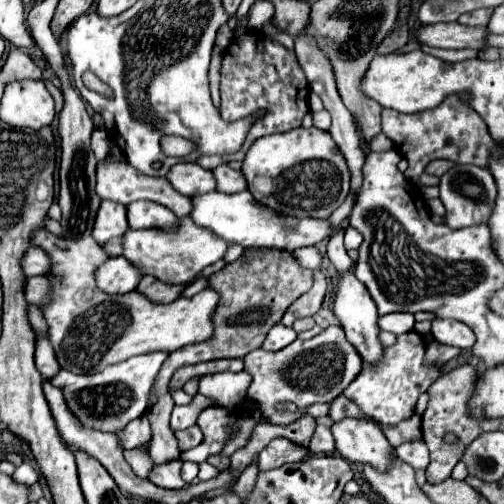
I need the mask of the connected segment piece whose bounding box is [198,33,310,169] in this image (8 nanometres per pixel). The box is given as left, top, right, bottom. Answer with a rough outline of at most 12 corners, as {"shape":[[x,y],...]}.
{"shape":[[246,33],[222,61],[220,113],[254,111],[240,151],[242,161],[256,139],[300,127],[310,87],[292,51]]}

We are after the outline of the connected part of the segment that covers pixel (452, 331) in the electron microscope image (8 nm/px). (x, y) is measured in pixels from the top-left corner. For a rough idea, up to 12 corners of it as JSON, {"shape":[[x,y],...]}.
{"shape":[[434,319],[432,335],[444,345],[470,349],[474,331],[454,319]]}

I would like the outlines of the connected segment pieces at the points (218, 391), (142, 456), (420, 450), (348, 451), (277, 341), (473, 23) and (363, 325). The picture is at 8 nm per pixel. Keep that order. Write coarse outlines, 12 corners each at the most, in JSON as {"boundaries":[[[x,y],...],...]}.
{"boundaries":[[[214,373],[200,379],[198,391],[226,409],[248,401],[252,377]],[[140,449],[124,451],[132,471],[148,479],[152,459]],[[424,441],[402,443],[396,447],[400,459],[416,471],[430,463]],[[372,419],[332,425],[336,451],[386,471],[394,451]],[[292,327],[270,329],[262,349],[280,351],[296,339]],[[476,9],[460,15],[458,21],[468,27],[484,27],[492,9]],[[354,265],[340,273],[334,315],[368,363],[382,359],[378,309]]]}

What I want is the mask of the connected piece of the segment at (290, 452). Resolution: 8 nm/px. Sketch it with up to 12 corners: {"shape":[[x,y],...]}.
{"shape":[[272,439],[260,455],[260,469],[302,461],[310,449]]}

